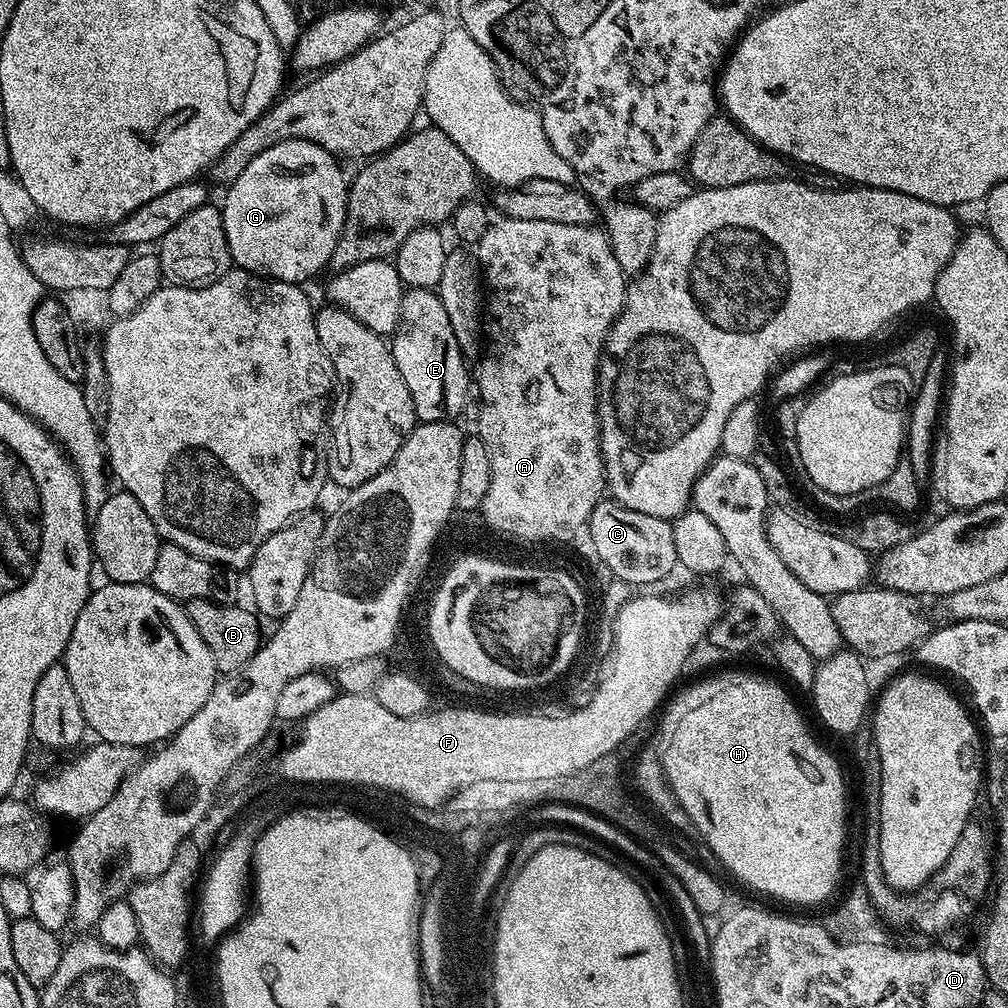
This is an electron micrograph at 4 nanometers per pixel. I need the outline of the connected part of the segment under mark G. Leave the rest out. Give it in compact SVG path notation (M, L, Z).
M283 140L278 146L270 146L270 150L262 150L225 191L228 193L224 196L222 211L233 265L255 276L298 285L327 269L346 218L350 187L346 176L344 180L343 170L336 164L339 164L337 157L331 152L305 140Z

